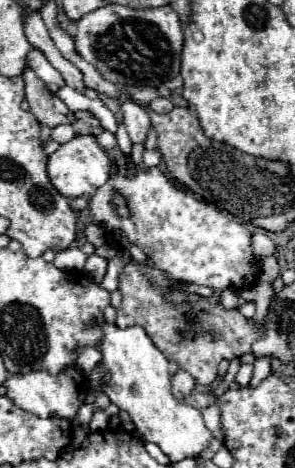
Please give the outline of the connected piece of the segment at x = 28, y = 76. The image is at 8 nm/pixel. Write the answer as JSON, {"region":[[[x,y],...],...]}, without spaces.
{"region":[[[25,69],[25,99],[29,101],[31,113],[37,117],[37,121],[55,127],[61,123],[73,123],[73,113],[69,107],[55,95],[45,89],[45,83],[33,73],[33,69]]]}

